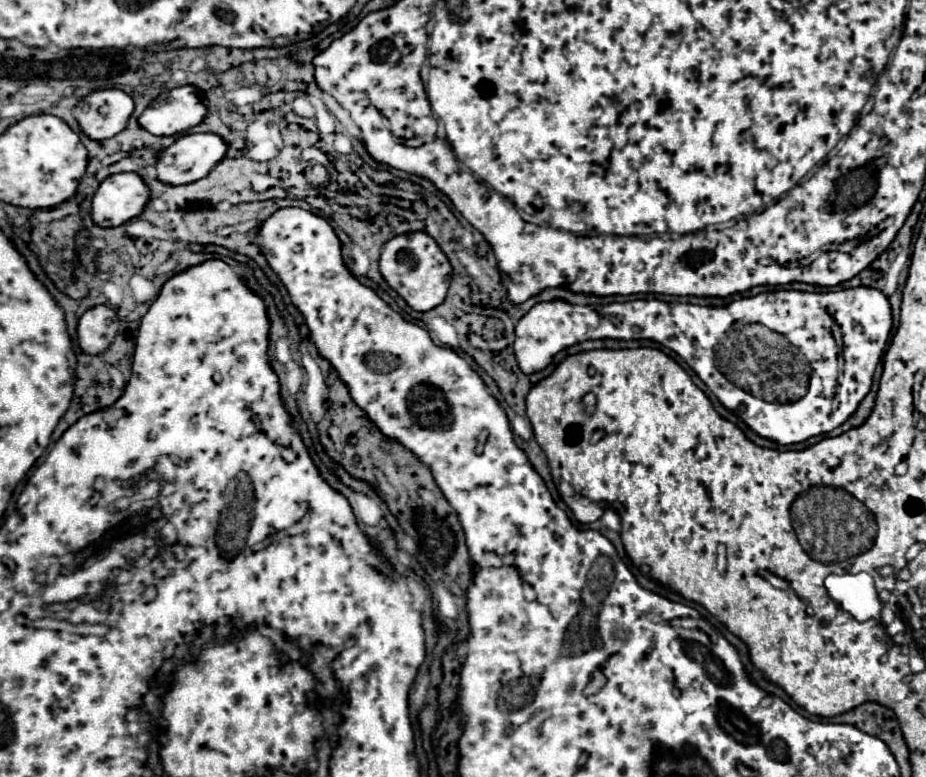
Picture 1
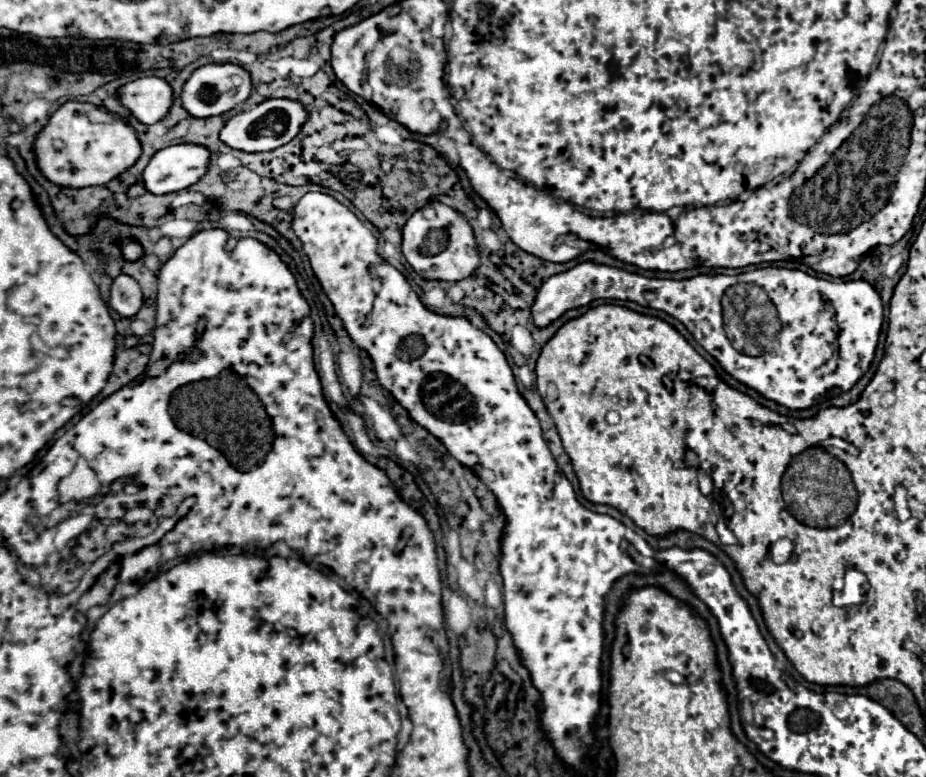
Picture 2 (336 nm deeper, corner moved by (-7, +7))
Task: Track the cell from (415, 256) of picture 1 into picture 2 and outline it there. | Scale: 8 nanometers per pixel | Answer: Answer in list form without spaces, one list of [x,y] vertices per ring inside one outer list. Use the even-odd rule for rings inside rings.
[[[428,203],[428,207],[418,209],[402,229],[402,253],[412,269],[430,281],[456,283],[470,277],[480,265],[476,251],[476,241],[468,221],[454,209],[442,203]]]

